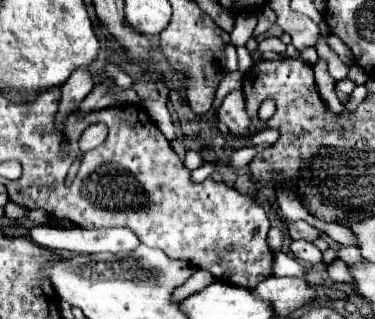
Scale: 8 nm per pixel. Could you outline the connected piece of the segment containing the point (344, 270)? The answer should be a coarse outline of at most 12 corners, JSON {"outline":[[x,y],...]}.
{"outline":[[340,258],[328,266],[334,282],[346,282],[358,292],[358,284]]}

